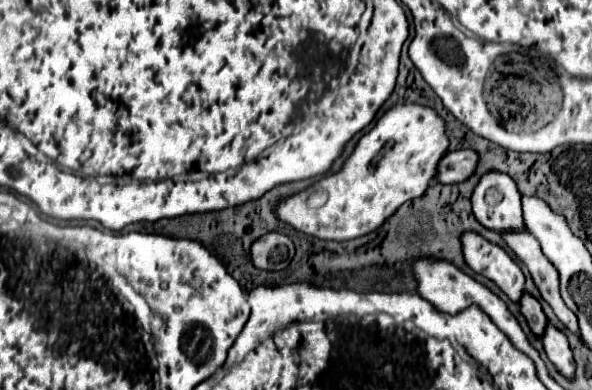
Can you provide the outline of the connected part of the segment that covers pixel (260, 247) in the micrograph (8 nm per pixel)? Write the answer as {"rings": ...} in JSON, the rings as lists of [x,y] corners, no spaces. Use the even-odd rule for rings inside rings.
{"rings":[[[270,232],[270,234],[258,238],[258,240],[252,244],[252,248],[250,248],[252,264],[254,264],[256,268],[260,268],[260,270],[272,270],[272,268],[276,268],[274,264],[270,264],[270,252],[272,252],[274,248],[278,248],[280,244],[288,246],[288,256],[292,258],[292,256],[294,256],[294,244],[290,242],[290,238],[284,236],[284,234],[280,234],[280,232]]]}

